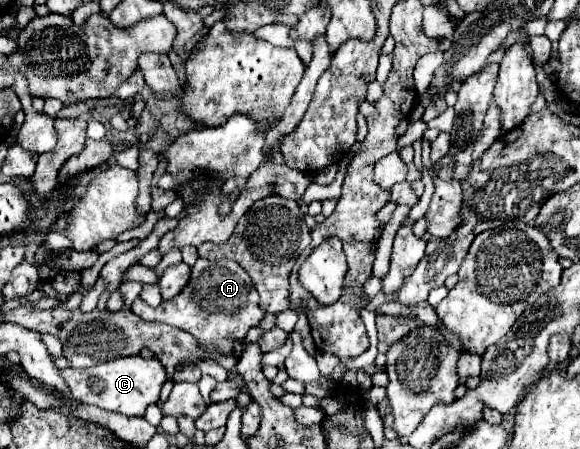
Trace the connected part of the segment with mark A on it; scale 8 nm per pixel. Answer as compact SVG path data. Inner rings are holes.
M197 259L197 263L191 267L189 283L179 295L169 301L163 301L157 309L149 307L143 299L135 299L131 311L147 321L179 327L191 333L199 343L213 345L225 353L233 349L235 339L243 339L247 331L259 325L265 317L263 309L259 309L259 293L255 293L251 277L243 267L239 267L231 259Z

